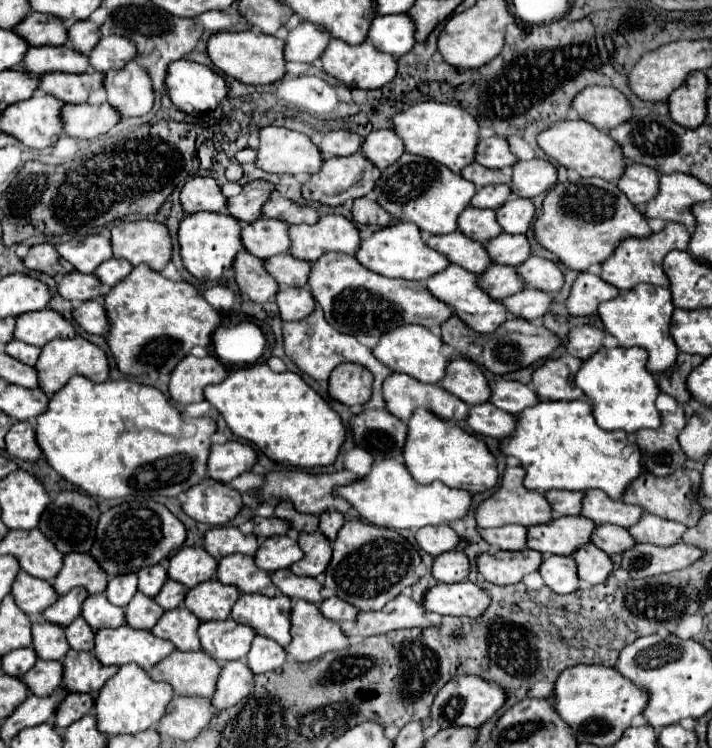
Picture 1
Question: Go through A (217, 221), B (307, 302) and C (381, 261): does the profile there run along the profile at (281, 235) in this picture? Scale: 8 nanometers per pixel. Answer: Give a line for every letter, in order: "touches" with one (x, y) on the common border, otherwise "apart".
A: touches (240, 238)
B: apart
C: apart

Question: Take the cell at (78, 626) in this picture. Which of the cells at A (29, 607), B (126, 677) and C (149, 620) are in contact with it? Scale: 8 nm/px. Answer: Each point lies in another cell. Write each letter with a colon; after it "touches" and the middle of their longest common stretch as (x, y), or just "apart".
A: apart
B: apart
C: apart

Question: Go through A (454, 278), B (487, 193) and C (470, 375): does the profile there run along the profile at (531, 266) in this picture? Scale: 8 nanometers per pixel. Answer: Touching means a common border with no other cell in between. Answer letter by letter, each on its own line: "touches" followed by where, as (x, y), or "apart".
A: apart
B: apart
C: apart

